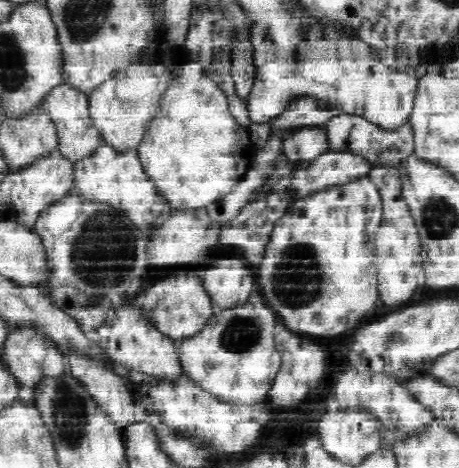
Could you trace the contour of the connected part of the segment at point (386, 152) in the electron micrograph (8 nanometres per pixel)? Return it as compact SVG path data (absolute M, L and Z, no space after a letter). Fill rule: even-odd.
M336 112L325 126L328 131L331 150L358 153L372 165L386 163L387 165L396 165L398 168L401 157L414 153L414 133L410 120L401 123L399 127L387 129L376 123L371 123L361 115Z

